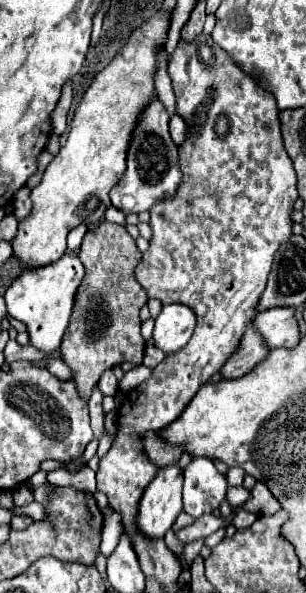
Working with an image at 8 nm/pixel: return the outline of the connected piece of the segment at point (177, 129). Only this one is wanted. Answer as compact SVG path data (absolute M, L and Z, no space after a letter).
M178 115L170 117L170 137L176 145L182 143L182 139L186 137L186 127L184 127L184 119L180 119Z

